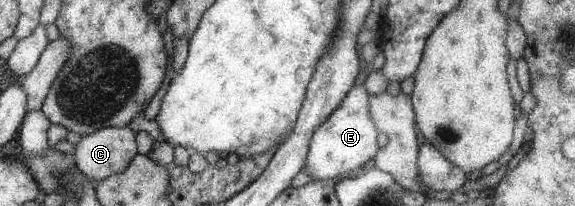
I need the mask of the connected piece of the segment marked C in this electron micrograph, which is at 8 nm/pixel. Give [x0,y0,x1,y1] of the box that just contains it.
[72,127,138,182]

